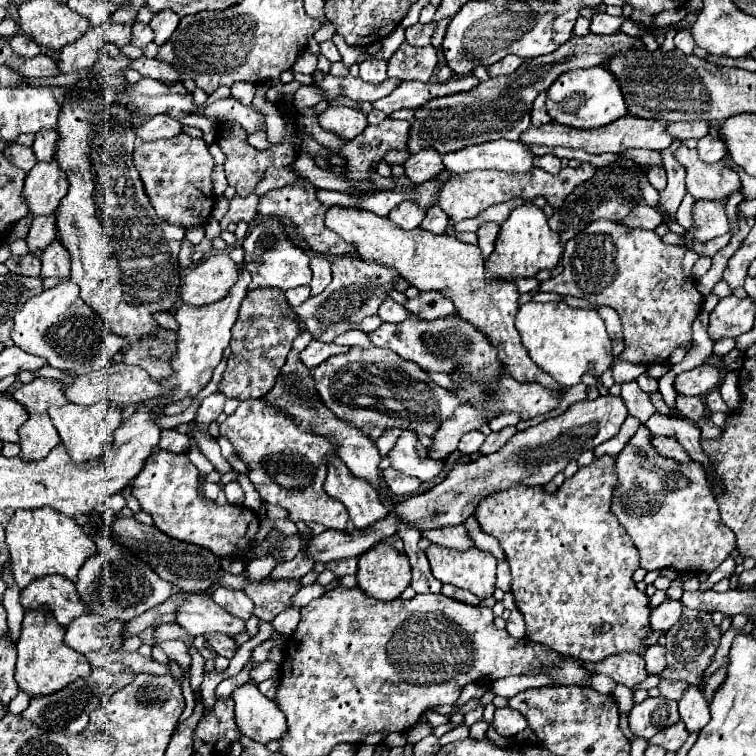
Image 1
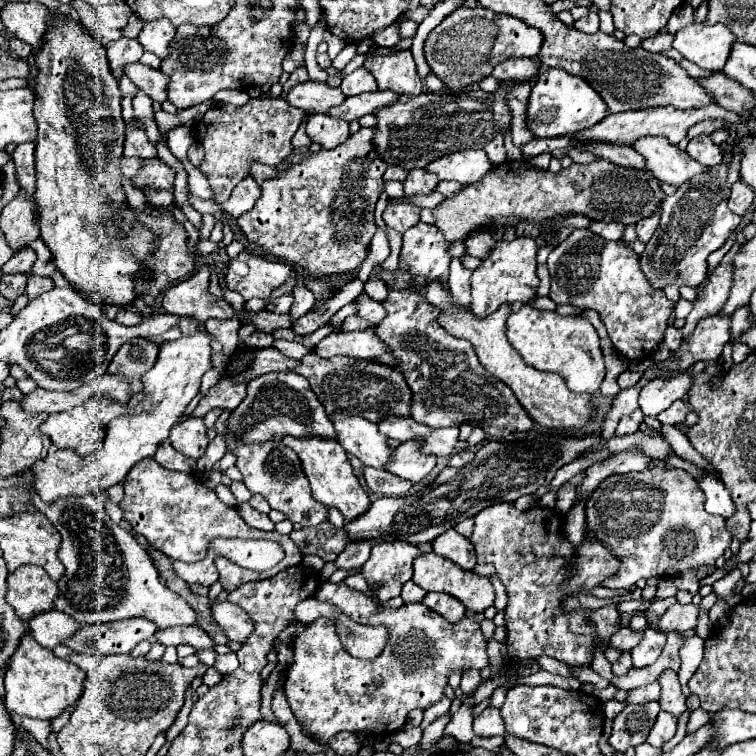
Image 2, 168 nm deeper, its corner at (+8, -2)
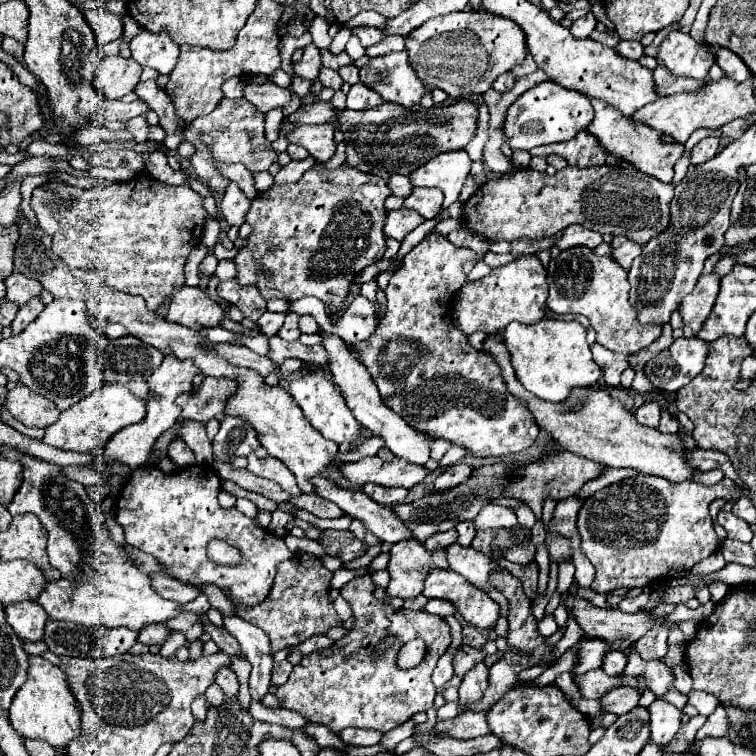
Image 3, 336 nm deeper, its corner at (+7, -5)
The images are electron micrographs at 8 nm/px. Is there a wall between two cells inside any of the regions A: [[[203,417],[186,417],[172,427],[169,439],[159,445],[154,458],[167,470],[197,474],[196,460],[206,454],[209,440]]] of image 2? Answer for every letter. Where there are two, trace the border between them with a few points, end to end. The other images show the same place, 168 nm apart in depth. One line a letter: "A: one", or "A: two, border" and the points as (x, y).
A: two, border (169, 439), (169, 443), (174, 448), (195, 460)

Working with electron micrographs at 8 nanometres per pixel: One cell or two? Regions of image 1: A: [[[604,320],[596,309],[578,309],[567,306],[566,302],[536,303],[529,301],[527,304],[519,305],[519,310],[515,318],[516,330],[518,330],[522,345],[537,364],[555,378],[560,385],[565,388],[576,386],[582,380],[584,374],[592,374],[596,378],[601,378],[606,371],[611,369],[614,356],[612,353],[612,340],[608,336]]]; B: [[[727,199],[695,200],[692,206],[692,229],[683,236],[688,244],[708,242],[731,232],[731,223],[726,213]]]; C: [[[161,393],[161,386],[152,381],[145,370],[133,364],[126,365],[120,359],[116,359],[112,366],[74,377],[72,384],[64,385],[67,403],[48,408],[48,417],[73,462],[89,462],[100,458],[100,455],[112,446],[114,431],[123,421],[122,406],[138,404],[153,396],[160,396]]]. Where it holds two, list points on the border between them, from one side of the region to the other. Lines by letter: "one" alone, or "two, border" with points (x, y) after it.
A: one
B: one
C: two, border (67, 402), (89, 405), (101, 400), (108, 400), (121, 406)

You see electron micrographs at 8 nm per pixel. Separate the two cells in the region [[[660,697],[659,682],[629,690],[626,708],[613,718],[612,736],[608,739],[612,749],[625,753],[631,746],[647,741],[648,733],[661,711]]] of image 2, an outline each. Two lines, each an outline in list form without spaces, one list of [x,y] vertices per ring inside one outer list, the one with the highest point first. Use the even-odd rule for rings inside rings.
[[[653,682],[646,686],[641,686],[635,690],[629,690],[627,704],[646,704],[647,702],[659,701],[661,697],[661,687],[659,682]]]
[[[659,701],[627,704],[626,708],[613,718],[612,736],[608,739],[610,747],[625,753],[631,746],[636,747],[646,742],[660,711]]]

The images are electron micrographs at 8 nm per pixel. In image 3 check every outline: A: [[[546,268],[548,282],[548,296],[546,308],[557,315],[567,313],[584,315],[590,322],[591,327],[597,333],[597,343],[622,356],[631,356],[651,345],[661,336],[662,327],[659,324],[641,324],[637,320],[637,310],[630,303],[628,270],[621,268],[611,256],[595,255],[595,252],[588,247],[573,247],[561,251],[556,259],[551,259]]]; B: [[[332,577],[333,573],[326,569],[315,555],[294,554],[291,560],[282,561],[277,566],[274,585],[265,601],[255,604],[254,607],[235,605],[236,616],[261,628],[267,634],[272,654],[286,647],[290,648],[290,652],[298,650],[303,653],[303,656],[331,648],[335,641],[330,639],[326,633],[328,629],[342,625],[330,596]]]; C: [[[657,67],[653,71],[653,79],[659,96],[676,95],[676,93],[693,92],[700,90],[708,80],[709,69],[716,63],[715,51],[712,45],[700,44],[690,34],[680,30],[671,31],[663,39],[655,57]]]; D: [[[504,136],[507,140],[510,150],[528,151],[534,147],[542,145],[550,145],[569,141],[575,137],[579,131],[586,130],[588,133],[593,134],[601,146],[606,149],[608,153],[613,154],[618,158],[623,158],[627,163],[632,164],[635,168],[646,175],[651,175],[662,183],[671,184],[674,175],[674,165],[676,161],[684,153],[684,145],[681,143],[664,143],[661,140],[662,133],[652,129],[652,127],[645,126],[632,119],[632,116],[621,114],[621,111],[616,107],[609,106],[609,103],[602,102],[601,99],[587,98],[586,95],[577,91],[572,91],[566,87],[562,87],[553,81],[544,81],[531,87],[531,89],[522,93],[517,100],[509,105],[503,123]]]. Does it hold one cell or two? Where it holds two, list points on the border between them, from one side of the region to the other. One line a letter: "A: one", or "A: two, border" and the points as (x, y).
A: one
B: two, border (325, 635), (314, 634), (289, 647)
C: two, border (657, 64), (663, 65), (676, 76), (689, 76), (705, 80)
D: two, border (590, 98), (593, 115), (586, 129)

